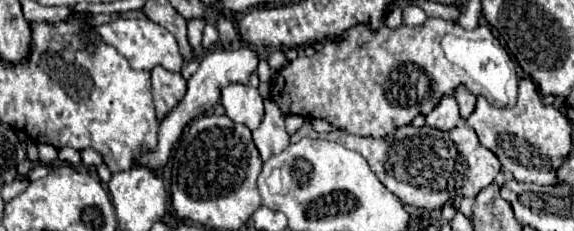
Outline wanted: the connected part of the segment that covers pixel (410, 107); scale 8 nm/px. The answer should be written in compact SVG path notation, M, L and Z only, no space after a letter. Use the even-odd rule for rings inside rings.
M427 18L423 26L401 26L399 30L381 26L373 34L367 26L359 24L345 32L341 42L325 42L323 50L315 52L311 58L301 56L287 62L287 66L275 72L269 94L285 116L297 114L303 118L321 118L331 126L347 130L355 136L383 138L389 132L395 132L399 126L407 126L417 114L429 114L437 106L437 100L441 100L445 94L453 94L459 84L465 84L475 96L485 96L489 104L497 108L513 106L517 102L516 69L517 63L509 58L487 26L465 32L459 24L451 24L441 18ZM447 34L461 40L461 58L449 60L445 52L441 52L441 36Z

